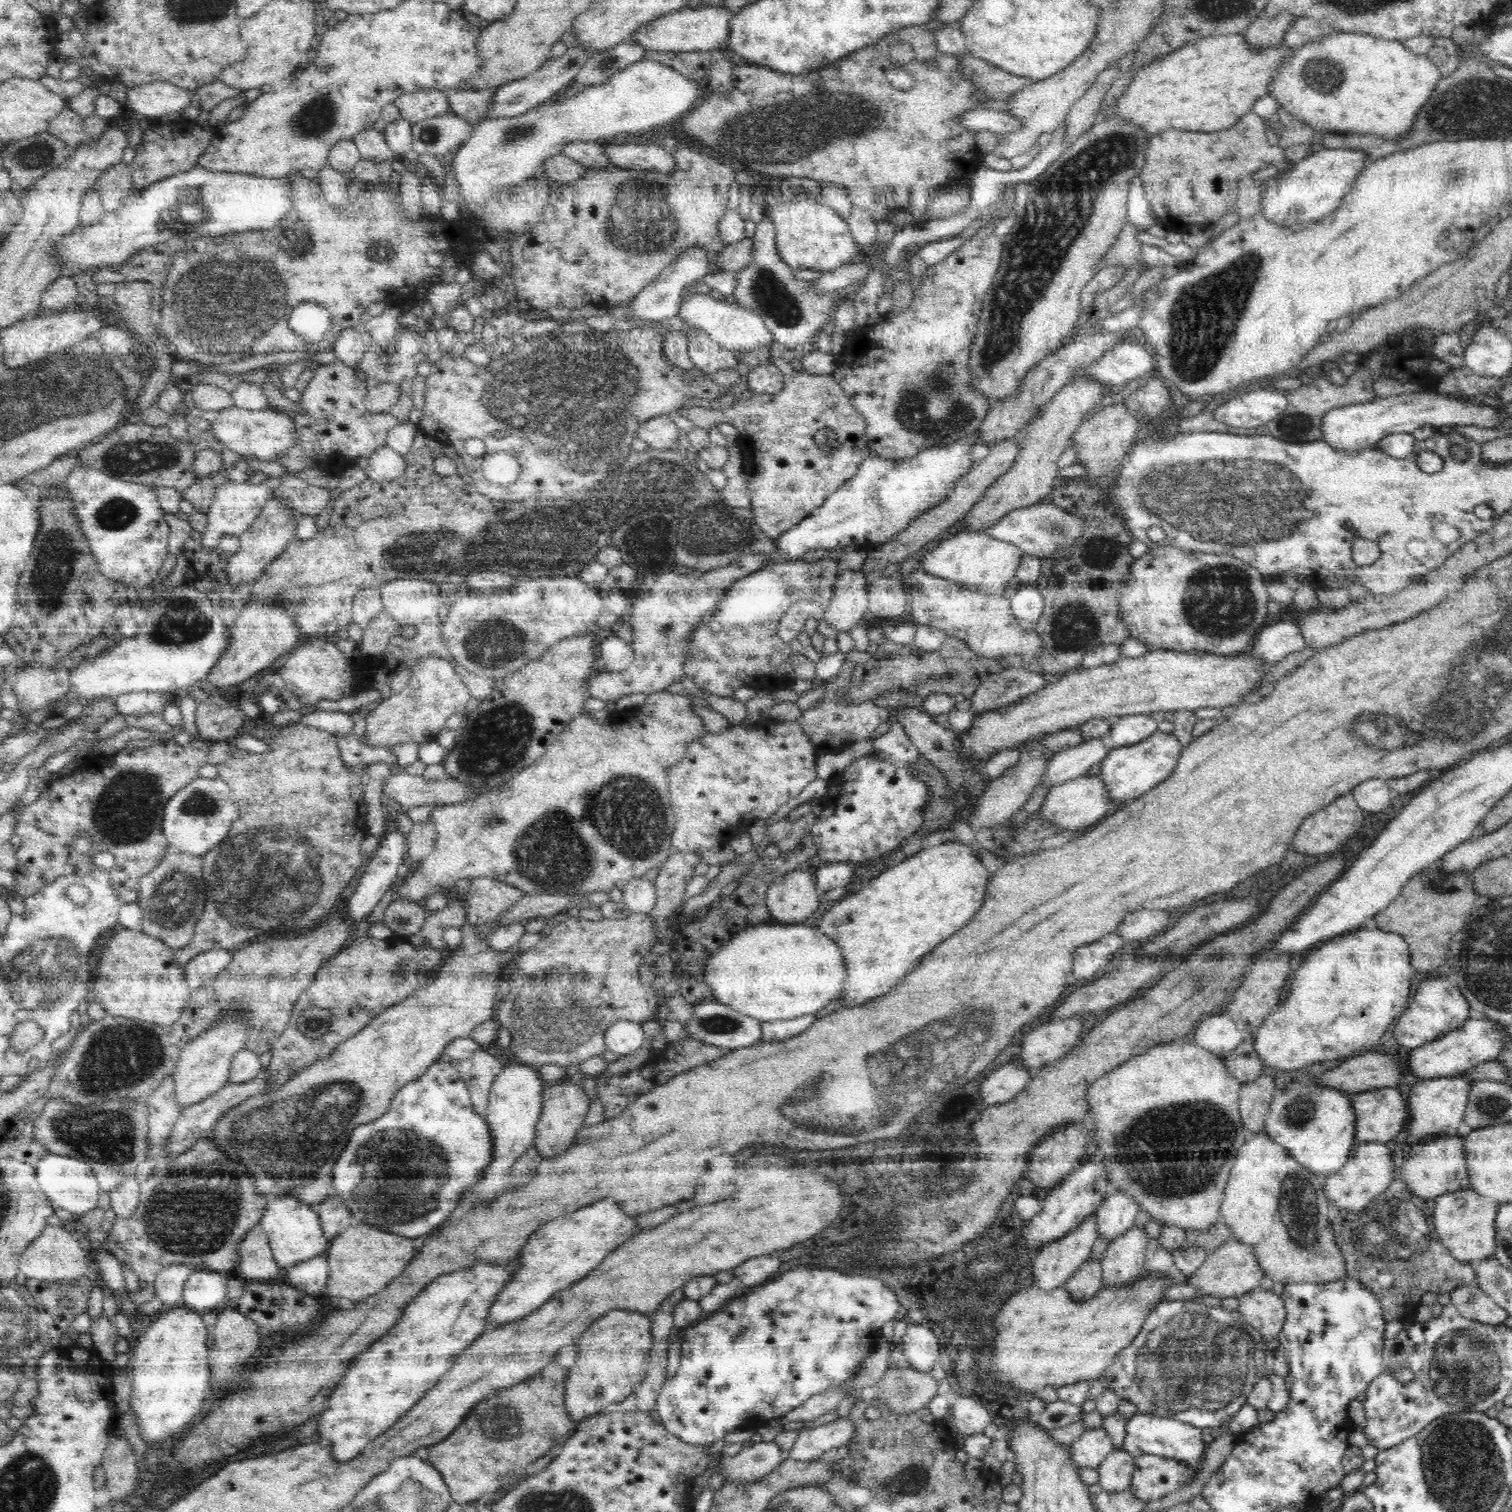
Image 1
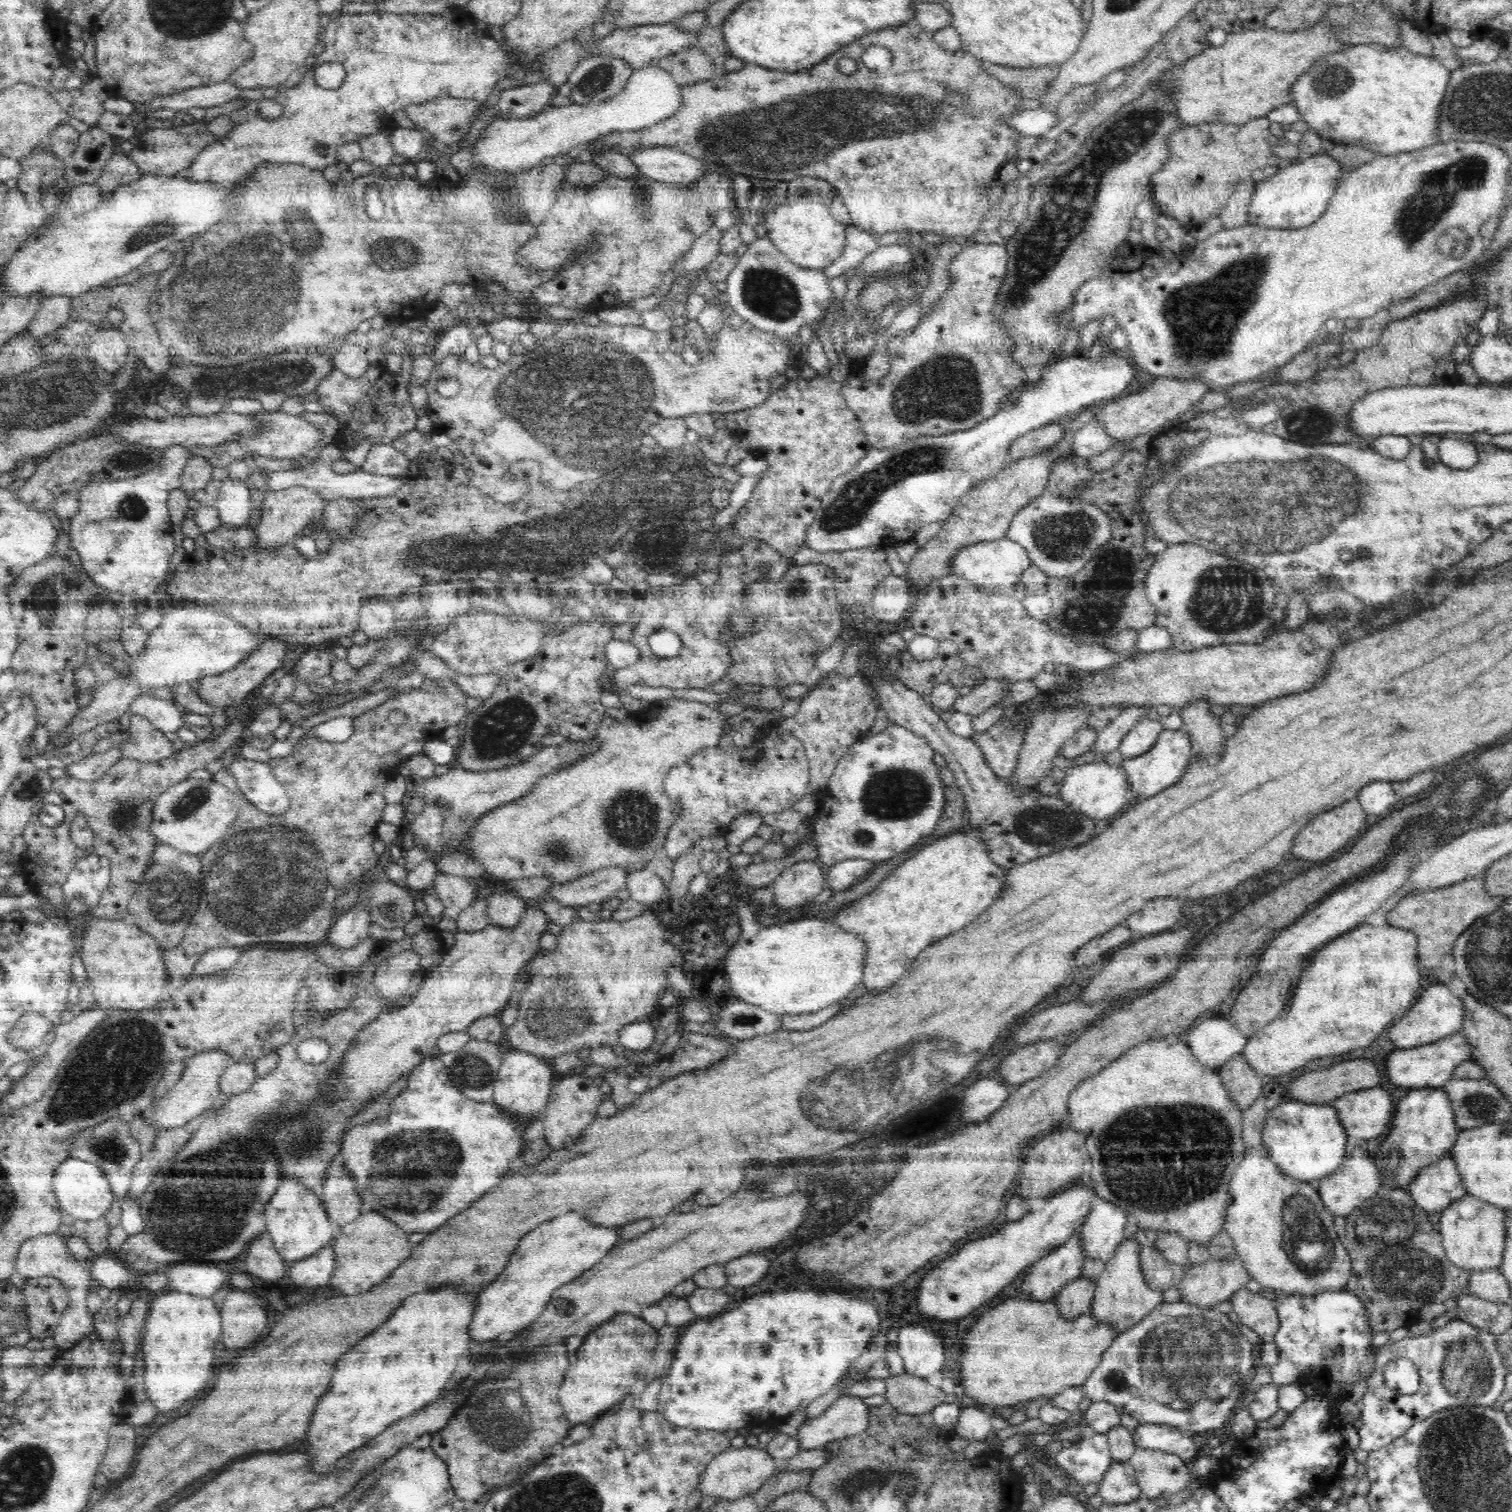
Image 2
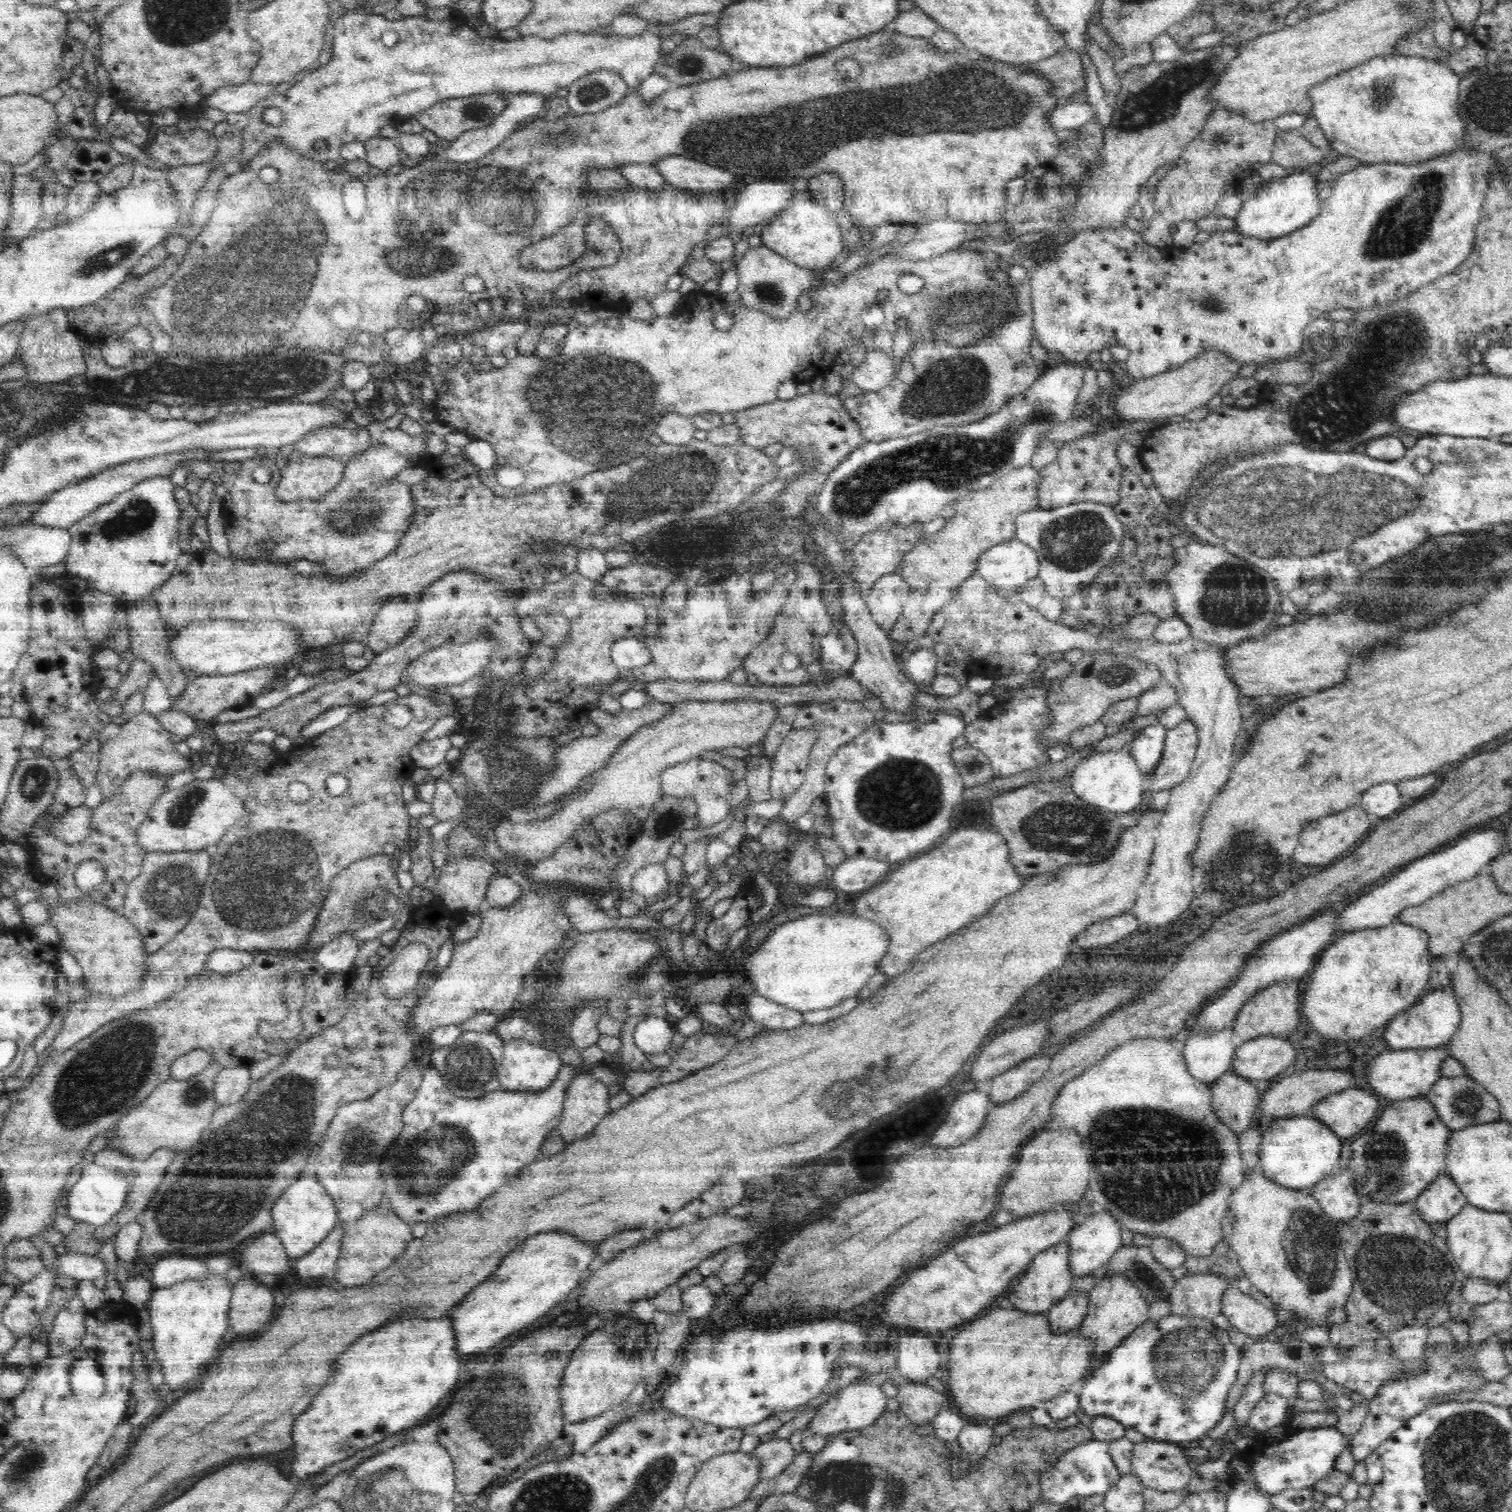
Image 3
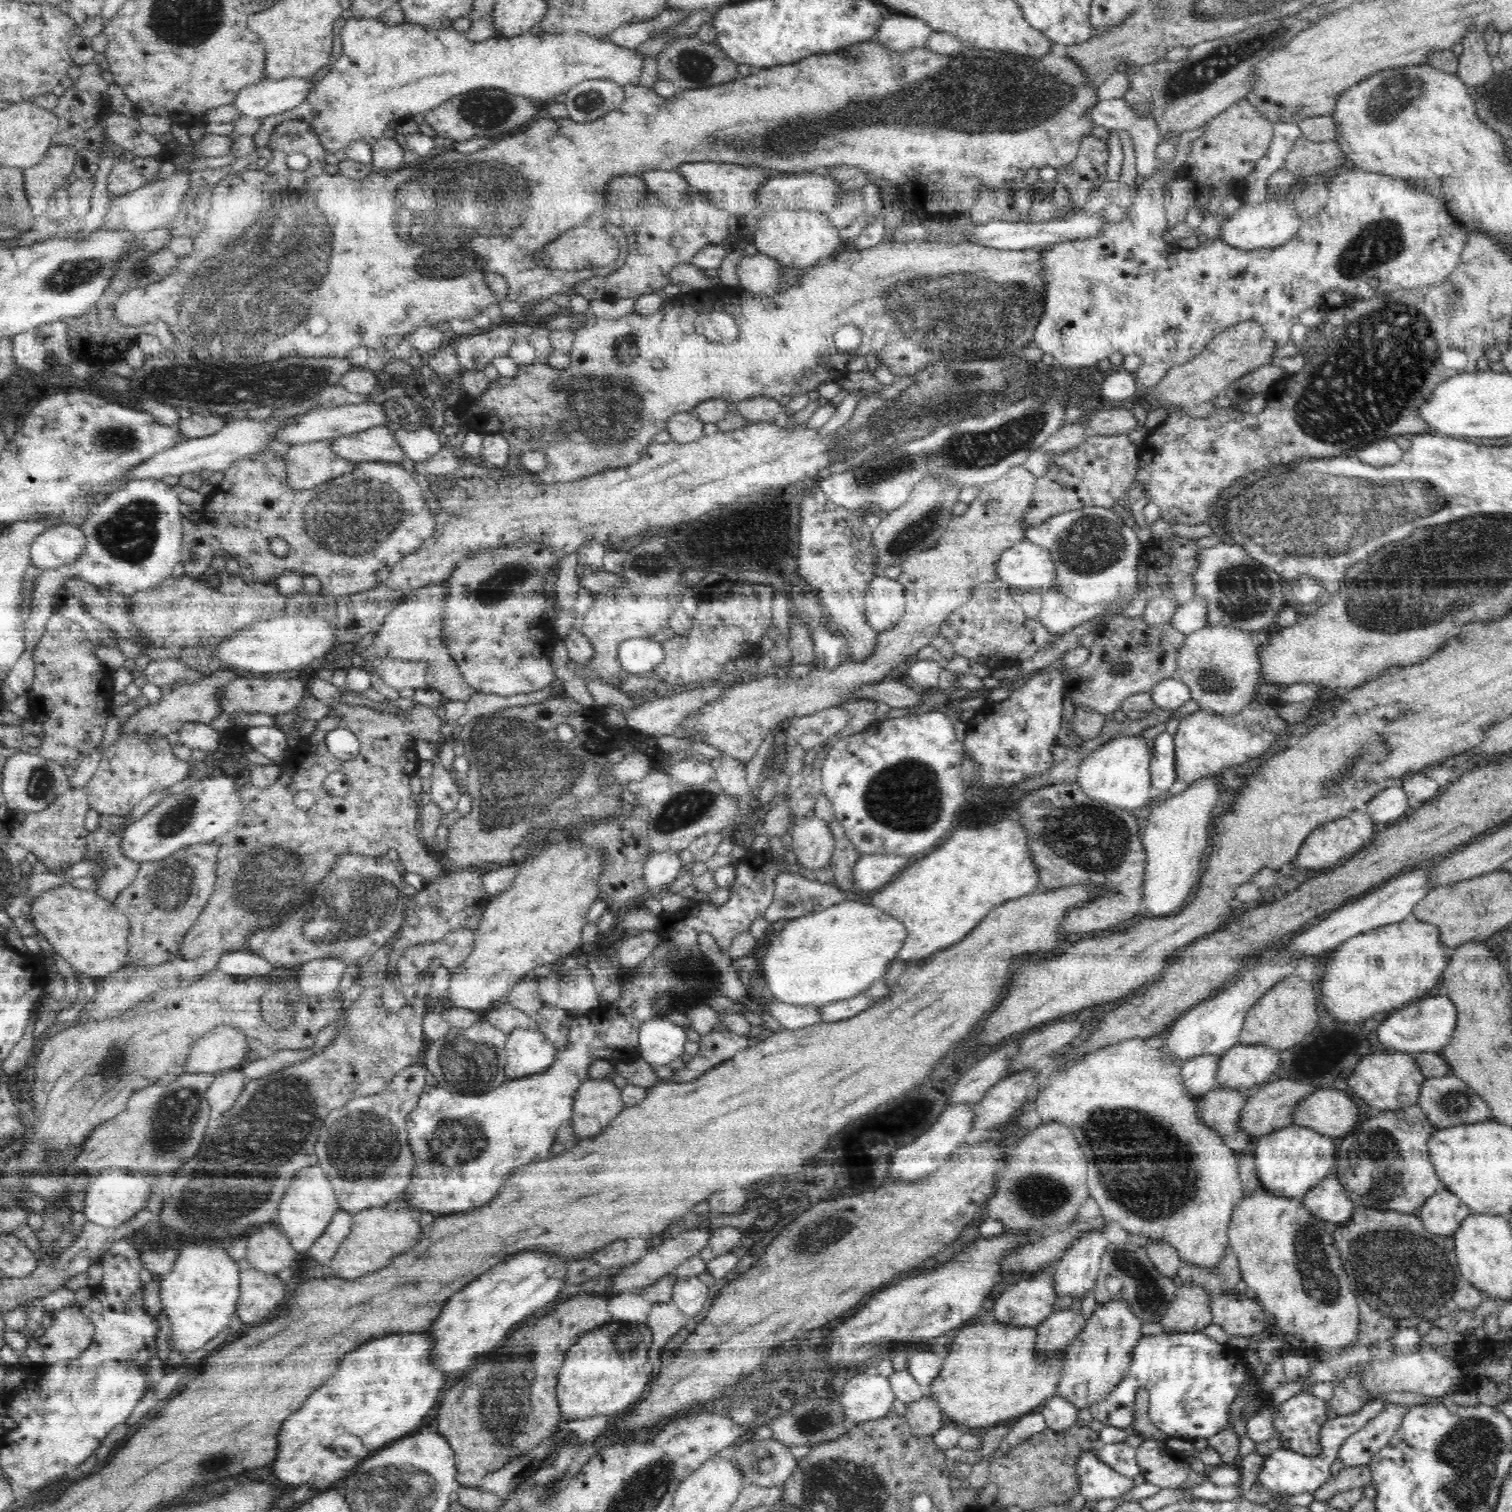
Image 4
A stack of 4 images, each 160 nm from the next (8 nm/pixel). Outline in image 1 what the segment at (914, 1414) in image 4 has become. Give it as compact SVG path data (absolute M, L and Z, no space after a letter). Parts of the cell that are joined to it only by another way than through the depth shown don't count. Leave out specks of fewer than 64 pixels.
M902 1359L897 1367L886 1369L874 1389L882 1403L898 1414L907 1415L926 1407L937 1395L938 1384L931 1372L918 1371Z

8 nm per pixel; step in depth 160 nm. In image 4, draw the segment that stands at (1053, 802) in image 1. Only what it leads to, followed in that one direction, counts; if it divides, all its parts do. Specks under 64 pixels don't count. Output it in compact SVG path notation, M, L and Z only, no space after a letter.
M1128 734L1110 740L1093 750L1078 767L1076 782L1090 798L1113 804L1124 810L1134 810L1147 804L1153 794L1149 766L1152 760L1153 741L1139 734Z

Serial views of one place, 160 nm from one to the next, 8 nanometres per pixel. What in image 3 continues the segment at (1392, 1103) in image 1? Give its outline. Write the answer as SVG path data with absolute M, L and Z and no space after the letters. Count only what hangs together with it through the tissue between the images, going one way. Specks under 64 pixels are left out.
M1347 1088L1320 1100L1311 1116L1322 1121L1341 1139L1360 1135L1377 1120L1378 1099L1371 1089Z

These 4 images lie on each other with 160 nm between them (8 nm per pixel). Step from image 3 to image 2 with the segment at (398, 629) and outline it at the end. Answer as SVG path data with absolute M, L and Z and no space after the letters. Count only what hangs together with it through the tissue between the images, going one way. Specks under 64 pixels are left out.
M374 598L366 601L359 614L360 631L370 639L379 639L394 634L394 610L388 600Z

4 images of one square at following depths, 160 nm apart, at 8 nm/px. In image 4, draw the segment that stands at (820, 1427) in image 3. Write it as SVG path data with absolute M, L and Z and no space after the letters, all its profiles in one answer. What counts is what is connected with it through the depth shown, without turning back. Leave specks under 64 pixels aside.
M860 1373L850 1378L837 1398L843 1417L856 1425L886 1417L895 1394L888 1377Z

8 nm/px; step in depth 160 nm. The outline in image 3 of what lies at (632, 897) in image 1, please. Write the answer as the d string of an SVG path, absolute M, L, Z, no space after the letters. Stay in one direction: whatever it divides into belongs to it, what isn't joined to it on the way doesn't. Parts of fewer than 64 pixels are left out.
M663 862L643 866L632 878L632 890L646 899L657 894L666 894L673 887L666 871Z

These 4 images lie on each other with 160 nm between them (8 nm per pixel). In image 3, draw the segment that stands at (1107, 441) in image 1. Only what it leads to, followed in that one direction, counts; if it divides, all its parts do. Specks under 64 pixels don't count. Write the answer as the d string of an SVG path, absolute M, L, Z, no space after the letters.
M1208 350L1198 354L1195 359L1188 360L1178 368L1172 368L1162 374L1134 380L1128 388L1121 388L1112 404L1119 423L1158 420L1174 415L1186 415L1194 408L1200 408L1220 392L1224 384L1238 374L1241 364L1231 359L1231 356Z

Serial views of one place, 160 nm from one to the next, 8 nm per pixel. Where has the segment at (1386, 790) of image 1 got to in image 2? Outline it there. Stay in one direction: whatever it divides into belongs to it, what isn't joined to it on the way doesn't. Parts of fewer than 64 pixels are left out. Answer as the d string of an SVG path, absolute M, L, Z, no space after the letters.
M1380 780L1364 786L1357 794L1357 799L1367 814L1390 812L1390 808L1398 798L1390 782L1380 782Z

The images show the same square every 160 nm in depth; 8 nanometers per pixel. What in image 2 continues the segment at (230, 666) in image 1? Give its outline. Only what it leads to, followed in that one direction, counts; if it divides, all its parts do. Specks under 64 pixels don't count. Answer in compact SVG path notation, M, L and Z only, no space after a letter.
M266 636L259 647L246 659L240 661L231 671L222 672L222 674L210 675L199 679L198 695L210 705L216 707L228 707L245 701L247 696L262 683L275 670L281 669L284 654L288 644L280 642L281 639L272 636Z

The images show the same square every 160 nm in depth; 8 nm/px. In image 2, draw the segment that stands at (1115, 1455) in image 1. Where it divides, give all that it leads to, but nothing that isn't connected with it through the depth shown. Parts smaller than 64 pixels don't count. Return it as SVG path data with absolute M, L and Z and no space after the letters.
M1114 1461L1099 1483L1099 1494L1104 1504L1132 1504L1142 1498L1135 1472L1126 1462Z

